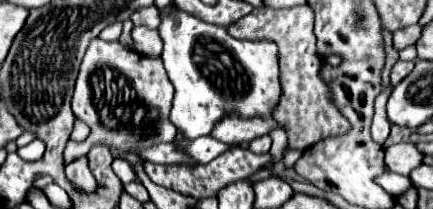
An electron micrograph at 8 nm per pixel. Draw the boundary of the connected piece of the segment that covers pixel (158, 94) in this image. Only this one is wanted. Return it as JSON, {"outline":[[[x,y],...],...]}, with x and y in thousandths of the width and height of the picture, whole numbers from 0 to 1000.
{"outline":[[[226,177],[212,187],[166,464],[166,531],[208,608],[208,656],[194,684],[157,675],[148,713],[148,789],[166,761],[194,751],[222,675],[240,675],[249,703],[268,694],[291,732],[365,694],[374,675],[397,675],[406,646],[406,608],[388,579],[397,464],[402,426],[379,349],[370,273],[323,273],[323,254],[286,234],[273,196],[245,206]]]}

